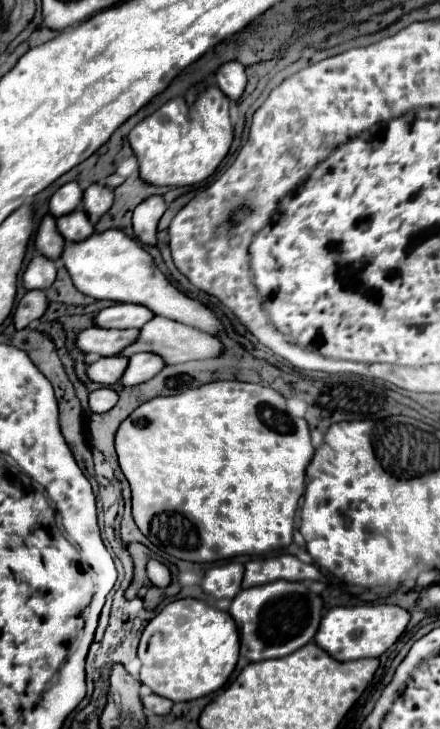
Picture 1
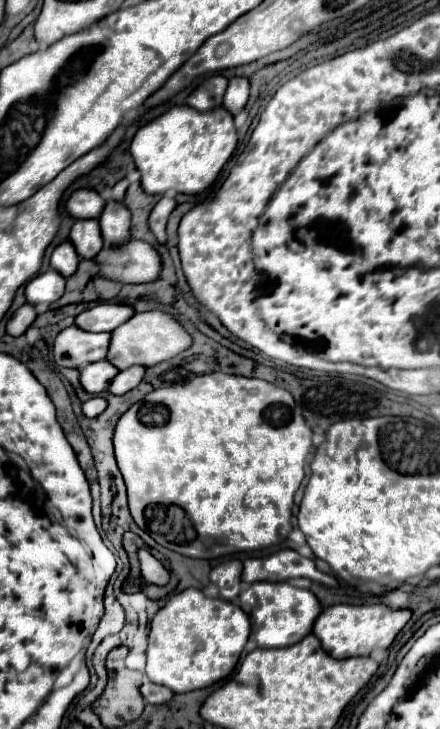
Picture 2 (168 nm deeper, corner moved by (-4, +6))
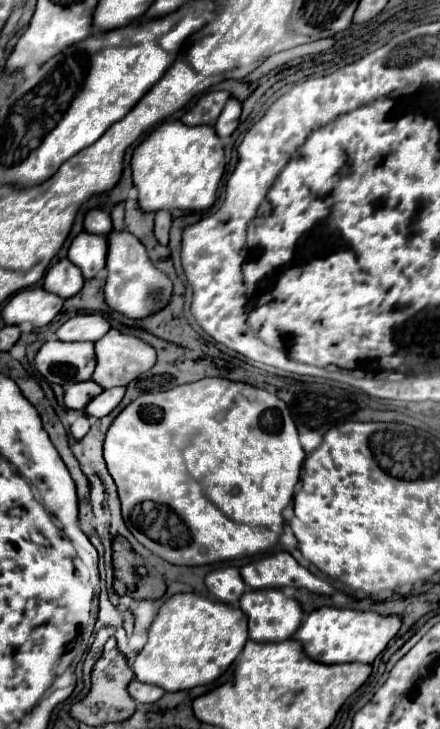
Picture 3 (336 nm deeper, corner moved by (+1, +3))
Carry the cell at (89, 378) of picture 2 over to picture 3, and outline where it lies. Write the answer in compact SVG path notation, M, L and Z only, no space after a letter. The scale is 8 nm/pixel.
M86 380L86 382L76 382L72 386L68 386L66 396L64 396L64 404L66 408L74 408L74 410L84 410L86 404L96 398L104 388L100 388L100 384L96 384L94 380Z

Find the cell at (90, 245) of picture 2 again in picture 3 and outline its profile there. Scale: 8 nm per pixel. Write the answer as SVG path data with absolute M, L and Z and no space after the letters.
M80 232L68 248L68 260L82 270L84 278L94 278L106 264L106 250L108 244L104 236Z

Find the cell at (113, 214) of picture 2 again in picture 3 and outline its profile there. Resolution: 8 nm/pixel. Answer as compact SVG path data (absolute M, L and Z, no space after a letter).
M110 230L108 236L108 278L104 286L106 302L112 310L118 310L126 314L128 318L144 318L160 308L164 308L172 294L172 282L166 274L154 268L154 264L148 260L146 248L132 236L128 230Z

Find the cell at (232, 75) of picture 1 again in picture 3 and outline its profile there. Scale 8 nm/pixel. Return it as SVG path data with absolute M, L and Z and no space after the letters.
M230 96L226 106L224 106L224 110L222 110L222 114L218 116L218 122L216 122L218 136L228 138L236 130L238 120L240 120L240 112L242 112L242 102L238 98Z

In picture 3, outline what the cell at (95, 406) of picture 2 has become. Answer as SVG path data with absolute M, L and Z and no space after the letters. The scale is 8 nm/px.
M82 414L80 418L76 418L76 422L70 426L72 436L74 436L76 440L84 438L84 436L86 436L86 432L88 432L88 428L90 428L90 420L88 420L88 416L86 416L86 414Z

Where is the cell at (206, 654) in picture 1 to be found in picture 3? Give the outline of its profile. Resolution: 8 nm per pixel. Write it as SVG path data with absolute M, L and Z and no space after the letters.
M194 592L170 596L158 610L148 642L138 654L132 670L140 682L156 684L166 692L206 686L218 680L236 660L248 640L248 620L240 608L214 602Z

